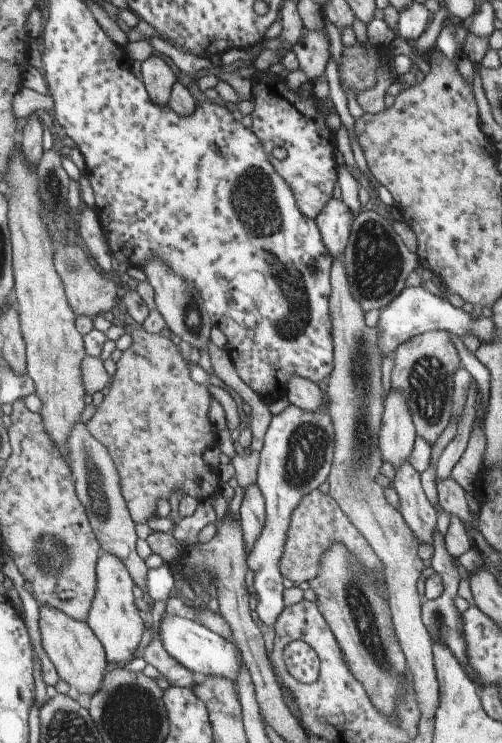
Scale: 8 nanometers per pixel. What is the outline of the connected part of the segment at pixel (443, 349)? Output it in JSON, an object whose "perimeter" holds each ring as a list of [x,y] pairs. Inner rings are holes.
{"perimeter":[[[428,331],[403,342],[397,346],[392,368],[391,388],[406,396],[416,434],[430,446],[436,444],[452,417],[454,372],[461,367],[461,362],[450,335],[446,331]]]}

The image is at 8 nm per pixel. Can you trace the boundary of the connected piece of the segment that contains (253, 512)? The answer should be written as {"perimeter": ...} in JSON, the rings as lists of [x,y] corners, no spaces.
{"perimeter":[[[257,482],[246,486],[240,506],[240,516],[244,532],[244,548],[249,555],[262,532],[265,518],[265,500]]]}

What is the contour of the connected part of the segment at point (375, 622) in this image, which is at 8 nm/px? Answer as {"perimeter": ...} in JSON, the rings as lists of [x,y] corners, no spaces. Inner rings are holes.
{"perimeter":[[[336,542],[322,554],[318,576],[308,582],[316,593],[318,608],[328,622],[328,626],[330,626],[330,630],[332,630],[332,634],[334,634],[340,650],[342,650],[342,658],[346,660],[346,666],[350,668],[352,676],[362,683],[372,706],[375,706],[378,712],[390,716],[396,708],[396,700],[404,694],[402,674],[408,672],[409,669],[405,654],[395,633],[389,600],[384,598],[382,594],[378,594],[376,578],[372,576],[376,572],[358,572],[357,566],[354,554],[350,554],[350,550],[344,544]]]}

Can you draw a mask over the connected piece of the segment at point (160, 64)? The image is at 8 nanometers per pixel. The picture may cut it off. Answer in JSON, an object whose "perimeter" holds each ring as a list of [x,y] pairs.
{"perimeter":[[[158,53],[152,54],[147,60],[142,61],[141,76],[152,102],[156,106],[168,105],[172,86],[176,84],[177,79],[172,68]]]}

